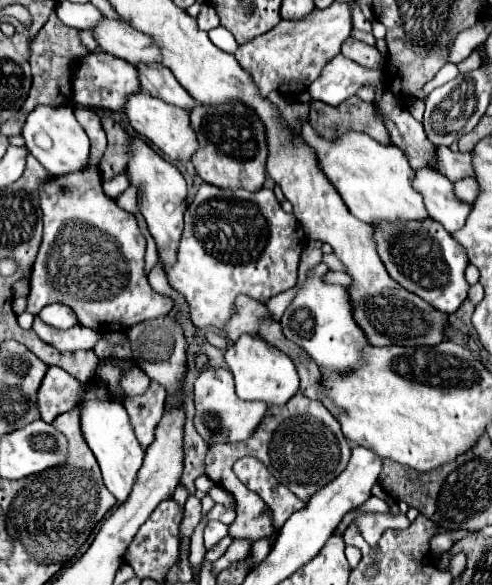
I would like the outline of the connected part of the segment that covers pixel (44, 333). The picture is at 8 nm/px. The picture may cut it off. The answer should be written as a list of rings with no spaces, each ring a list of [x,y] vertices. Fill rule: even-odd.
[[[39,315],[33,321],[33,331],[39,335],[39,339],[47,341],[49,345],[53,345],[59,351],[77,351],[77,349],[93,349],[93,345],[97,343],[97,337],[101,337],[97,331],[93,329],[85,329],[83,325],[75,325],[69,331],[61,331],[55,329],[47,323],[43,323],[39,319]]]

